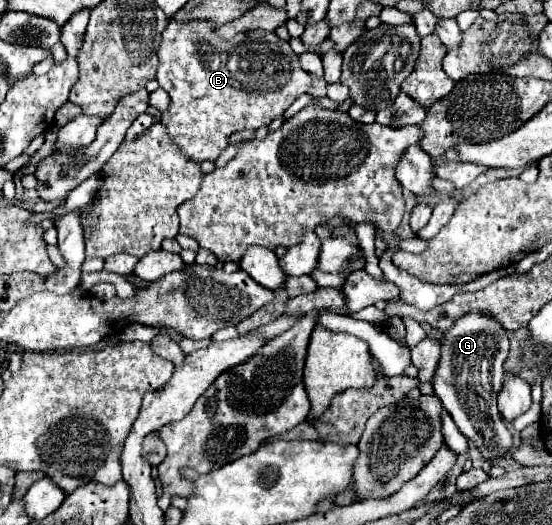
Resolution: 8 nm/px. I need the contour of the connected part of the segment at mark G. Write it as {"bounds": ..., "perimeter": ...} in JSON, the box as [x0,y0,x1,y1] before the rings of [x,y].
{"bounds":[433,313,513,459],"perimeter":[[[471,313],[459,317],[449,331],[439,339],[441,357],[439,369],[435,371],[433,391],[441,399],[445,411],[453,417],[459,431],[475,443],[483,459],[497,459],[507,455],[513,447],[513,435],[505,427],[499,411],[497,411],[497,395],[503,387],[503,363],[509,353],[509,335],[507,331],[495,323],[487,313]]]}

